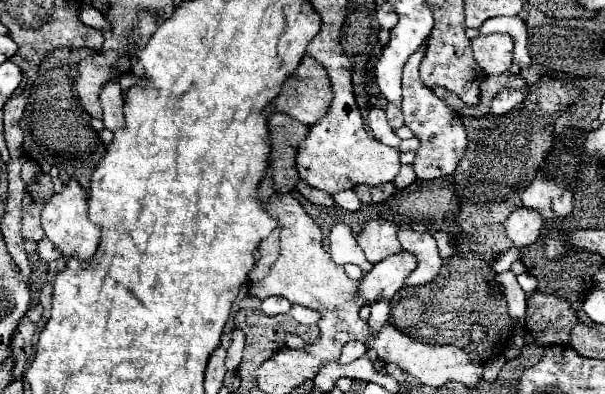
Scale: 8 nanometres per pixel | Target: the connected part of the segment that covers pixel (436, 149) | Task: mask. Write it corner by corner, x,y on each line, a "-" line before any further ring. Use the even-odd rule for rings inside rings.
426,43
418,47
418,53
410,55
410,59
404,65
404,75
402,75
402,113
404,113
404,125
412,129
412,133
422,141
422,147
416,151
416,177
418,179
438,179
444,175
452,175
458,161
462,159
466,151
466,129
456,115
452,107
448,107
442,99
438,99
432,89
422,85
418,77
418,67
420,61
424,59
426,53

